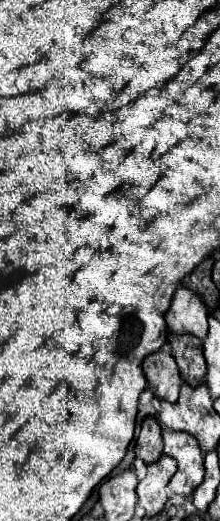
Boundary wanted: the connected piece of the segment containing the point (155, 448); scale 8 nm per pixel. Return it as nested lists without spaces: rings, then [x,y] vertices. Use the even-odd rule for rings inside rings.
[[[148,416],[142,422],[142,430],[140,430],[140,436],[136,440],[134,452],[136,452],[136,458],[142,458],[146,464],[152,464],[162,456],[160,426],[152,416]]]

